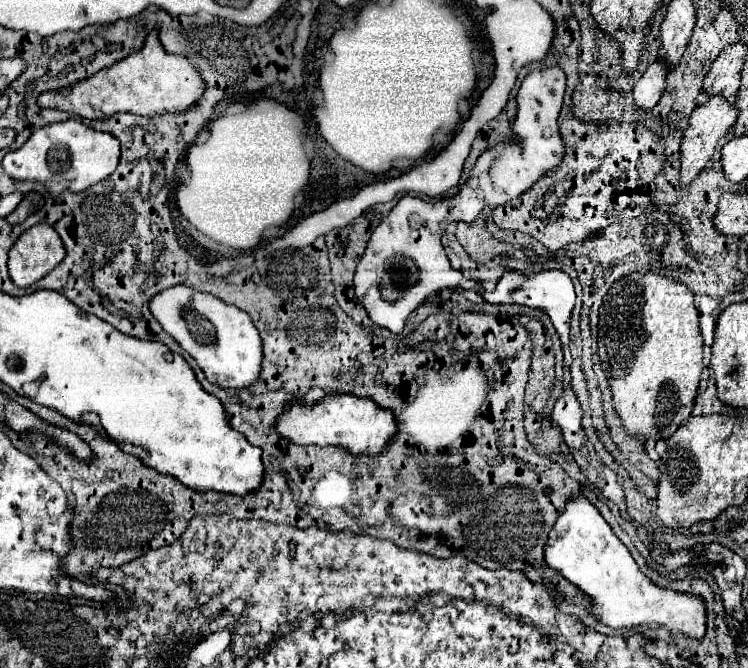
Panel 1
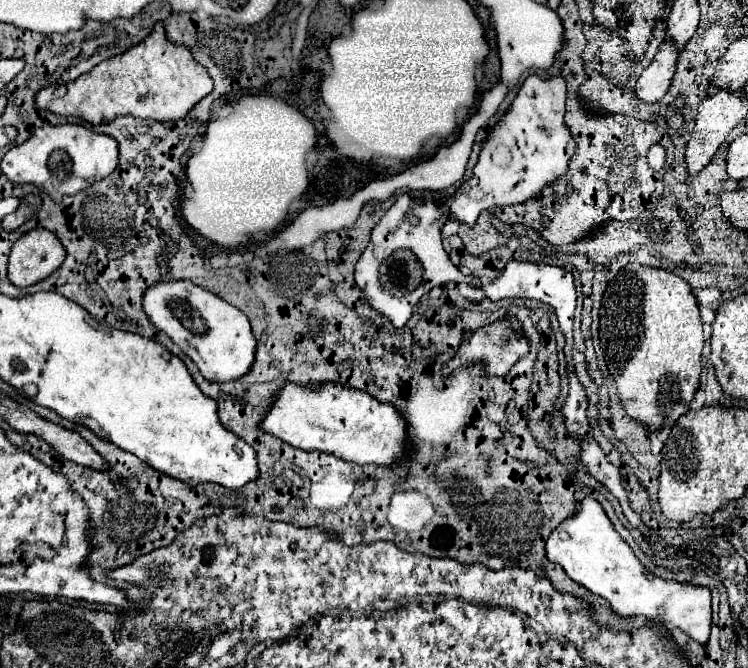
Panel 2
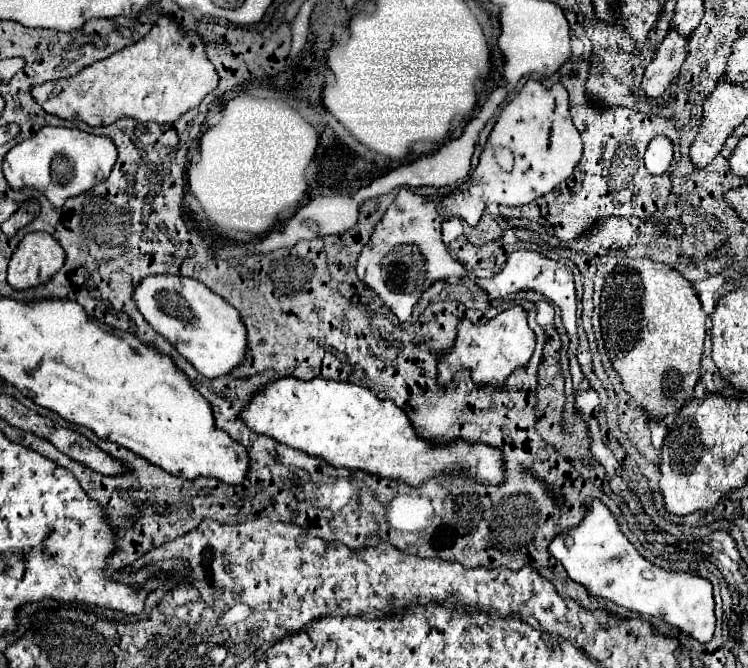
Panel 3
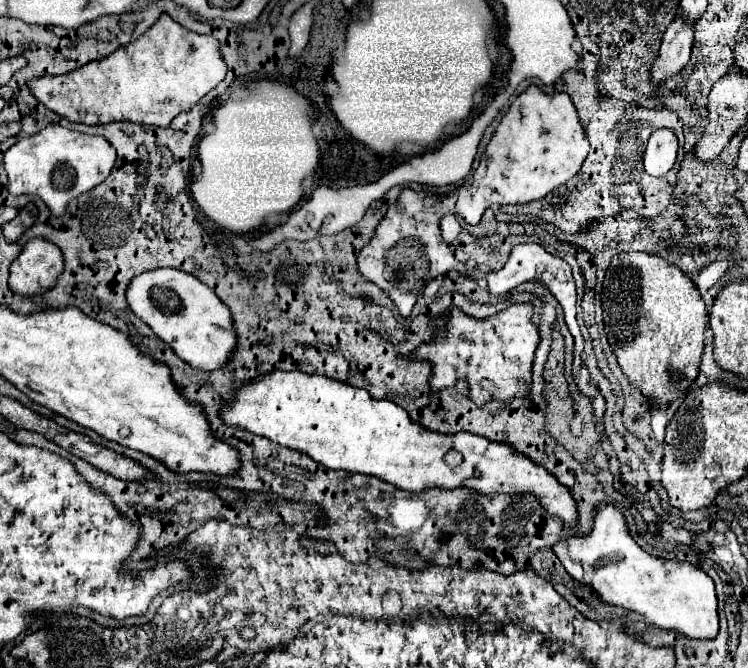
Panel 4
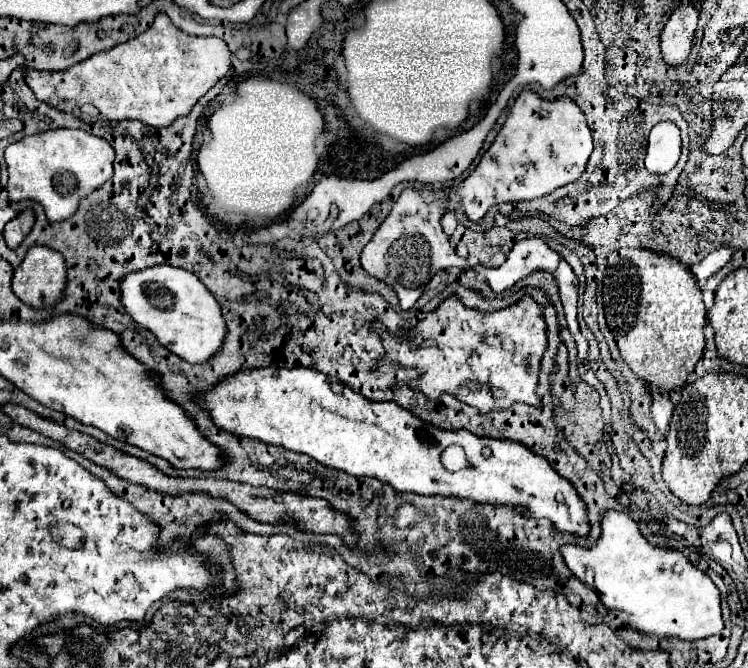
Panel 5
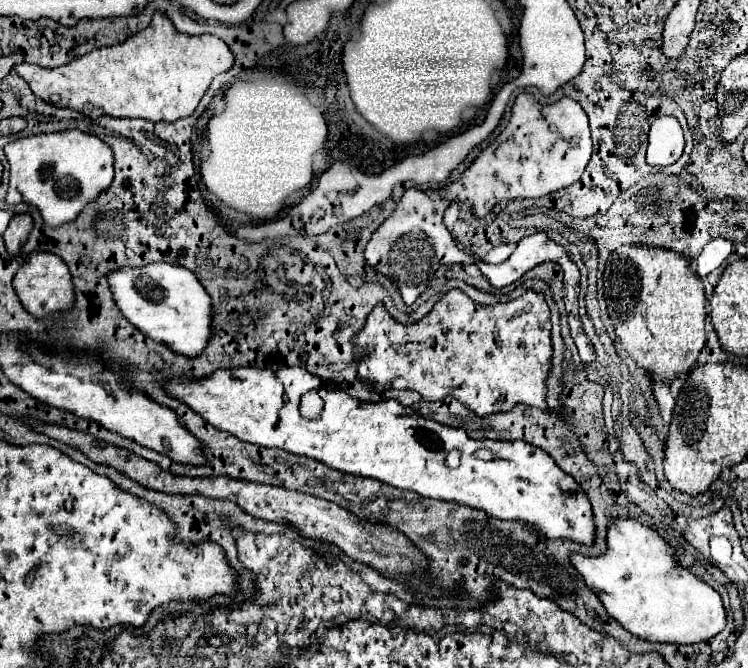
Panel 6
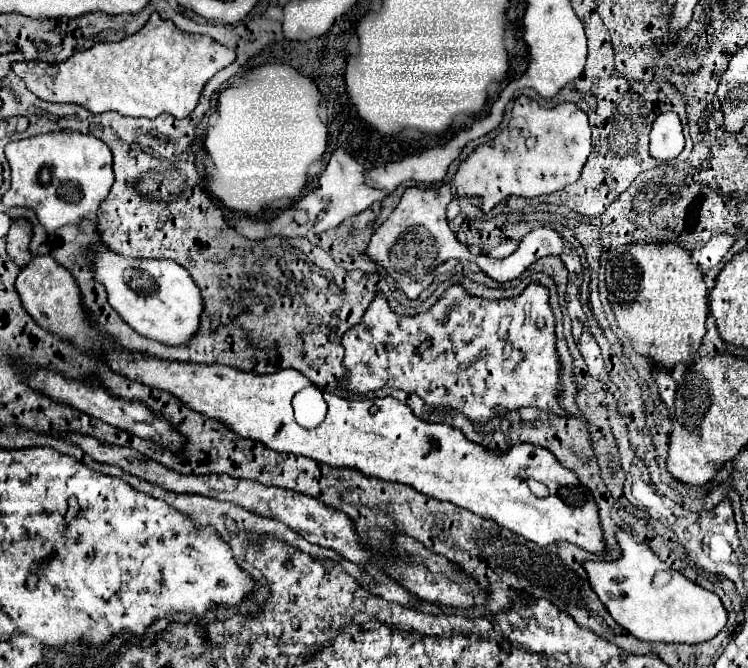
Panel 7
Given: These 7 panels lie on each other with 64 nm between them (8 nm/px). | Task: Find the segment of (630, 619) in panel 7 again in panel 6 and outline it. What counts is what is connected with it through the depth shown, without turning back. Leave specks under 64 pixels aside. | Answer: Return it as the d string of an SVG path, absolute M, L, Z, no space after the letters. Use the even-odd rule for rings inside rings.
M614 518L608 524L606 552L600 556L584 556L576 552L570 556L570 564L580 572L586 586L596 592L608 614L642 640L696 644L714 638L726 626L726 614L720 594L688 568L682 568L674 556L674 548L654 530L642 526L636 518Z

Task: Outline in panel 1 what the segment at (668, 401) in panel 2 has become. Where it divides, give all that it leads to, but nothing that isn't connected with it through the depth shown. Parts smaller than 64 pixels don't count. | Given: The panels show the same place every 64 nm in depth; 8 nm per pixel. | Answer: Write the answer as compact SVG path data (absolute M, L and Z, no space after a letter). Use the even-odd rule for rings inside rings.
M634 272L618 280L600 306L598 356L612 390L612 406L626 434L636 436L640 442L668 440L680 424L688 422L702 374L702 336L698 330L694 294L684 284L652 272Z

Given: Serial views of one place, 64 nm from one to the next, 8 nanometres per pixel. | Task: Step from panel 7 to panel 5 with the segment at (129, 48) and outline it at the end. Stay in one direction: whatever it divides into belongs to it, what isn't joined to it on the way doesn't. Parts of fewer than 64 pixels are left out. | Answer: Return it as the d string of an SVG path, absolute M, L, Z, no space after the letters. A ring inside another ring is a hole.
M160 12L154 24L140 36L118 44L110 52L100 52L84 62L62 72L38 72L26 70L26 84L34 96L52 108L94 124L98 120L140 120L148 126L170 126L178 116L186 116L192 106L230 70L230 50L224 40L216 36L190 36L176 28L172 20Z

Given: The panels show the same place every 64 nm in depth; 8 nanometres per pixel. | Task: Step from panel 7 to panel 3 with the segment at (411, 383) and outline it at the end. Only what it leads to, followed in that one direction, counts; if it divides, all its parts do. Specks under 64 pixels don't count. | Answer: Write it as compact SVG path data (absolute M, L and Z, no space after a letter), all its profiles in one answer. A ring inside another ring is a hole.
M512 306L504 312L500 312L496 318L492 318L484 326L470 324L468 320L462 320L458 324L458 338L454 342L454 350L440 358L438 362L438 382L444 386L452 382L452 376L460 368L472 370L472 380L476 384L496 384L502 386L504 380L520 366L526 366L534 352L534 332L528 328L526 312L520 306Z

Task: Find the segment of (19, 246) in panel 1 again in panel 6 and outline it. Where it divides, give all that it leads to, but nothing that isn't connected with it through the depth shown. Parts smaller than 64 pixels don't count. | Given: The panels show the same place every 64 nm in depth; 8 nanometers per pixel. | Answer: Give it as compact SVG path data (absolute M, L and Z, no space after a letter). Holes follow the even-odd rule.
M36 250L28 256L28 260L20 266L20 270L14 276L14 290L24 304L24 308L36 316L36 318L46 318L54 312L66 310L74 304L74 292L72 292L72 276L68 272L68 266L64 260L52 252L42 252Z

